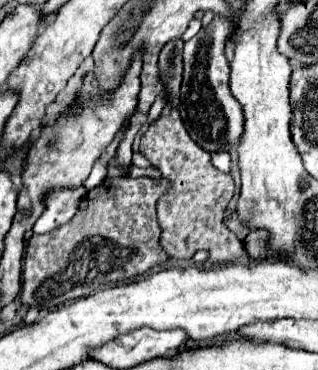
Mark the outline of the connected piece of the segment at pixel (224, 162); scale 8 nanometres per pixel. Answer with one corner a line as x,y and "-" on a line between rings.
223,150
213,152
213,154
211,154
211,162
213,162
213,166
215,166
217,170
223,170
223,172
229,172
229,168
231,168
231,158
229,158
229,154
223,152

